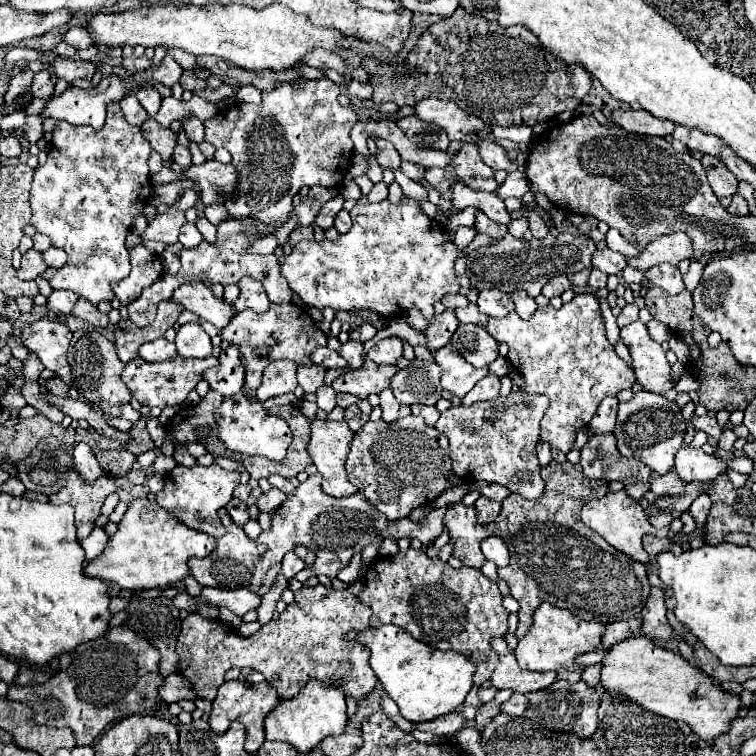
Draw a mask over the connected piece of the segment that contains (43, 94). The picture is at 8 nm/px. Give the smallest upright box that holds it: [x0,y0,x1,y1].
[31,70,53,98]

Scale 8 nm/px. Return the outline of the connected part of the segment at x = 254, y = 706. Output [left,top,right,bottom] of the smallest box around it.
[209,680,277,754]

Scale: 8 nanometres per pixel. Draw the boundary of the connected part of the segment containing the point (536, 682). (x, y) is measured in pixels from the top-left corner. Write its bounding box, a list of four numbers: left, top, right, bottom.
[491,650,555,694]

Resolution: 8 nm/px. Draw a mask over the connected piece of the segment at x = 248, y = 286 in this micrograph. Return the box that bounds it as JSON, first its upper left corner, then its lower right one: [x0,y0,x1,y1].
[233,276,271,312]

